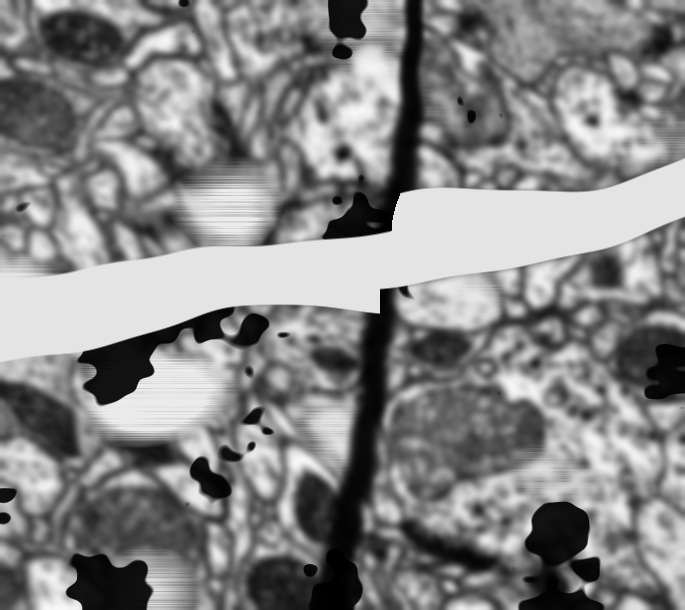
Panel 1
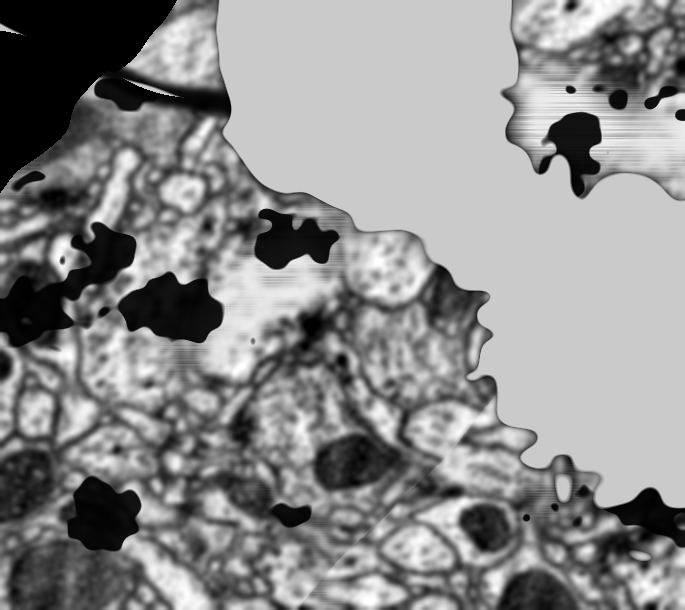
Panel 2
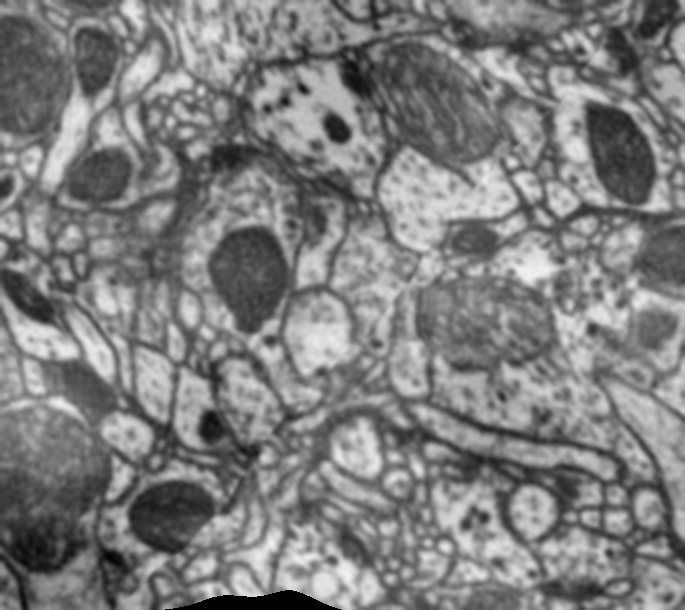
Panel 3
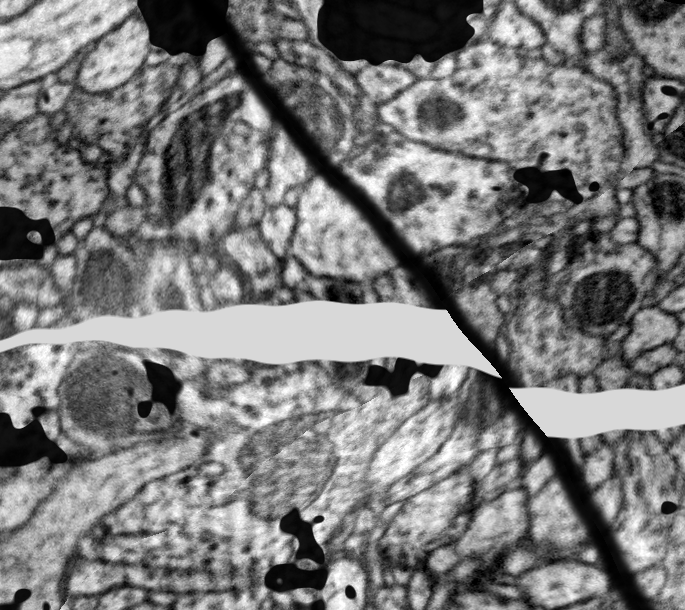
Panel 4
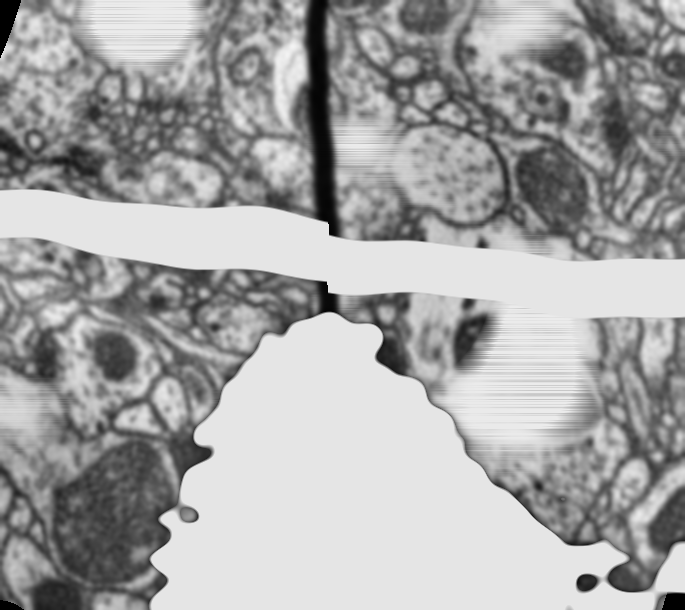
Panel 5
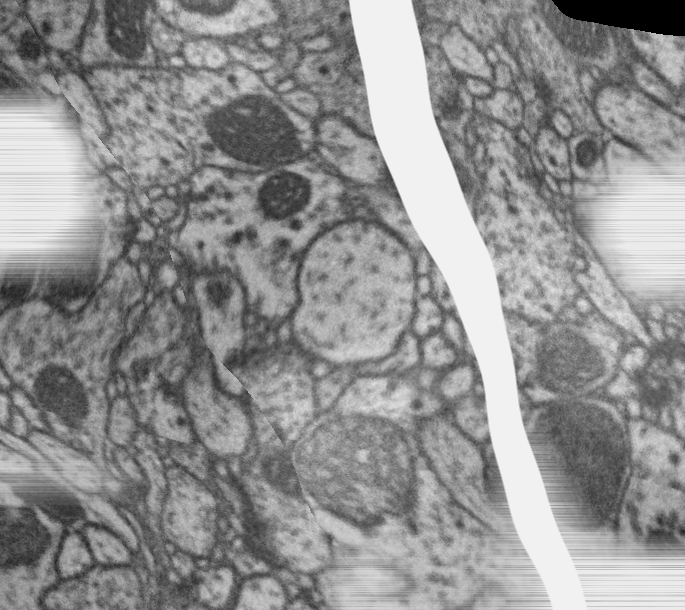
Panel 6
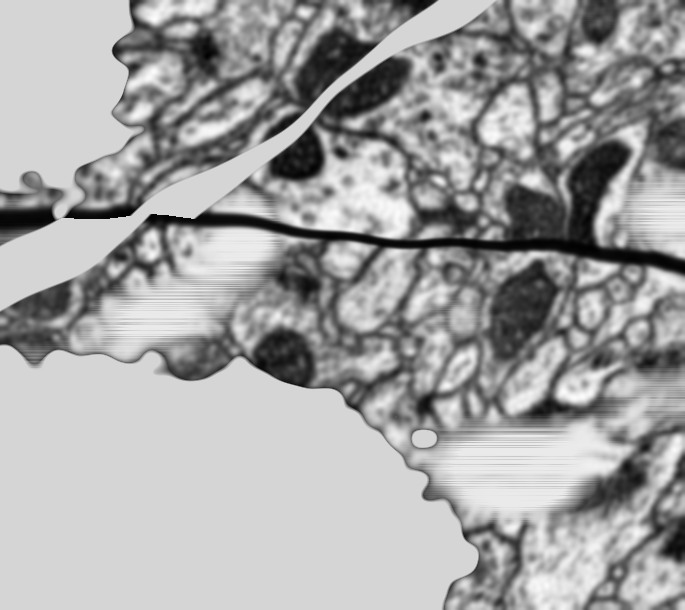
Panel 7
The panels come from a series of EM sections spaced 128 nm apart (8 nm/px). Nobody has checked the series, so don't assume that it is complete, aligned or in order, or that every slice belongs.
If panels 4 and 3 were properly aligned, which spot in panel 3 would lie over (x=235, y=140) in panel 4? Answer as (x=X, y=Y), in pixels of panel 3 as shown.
(x=571, y=125)

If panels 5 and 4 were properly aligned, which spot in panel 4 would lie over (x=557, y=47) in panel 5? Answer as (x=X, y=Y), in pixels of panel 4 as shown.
(x=182, y=142)

